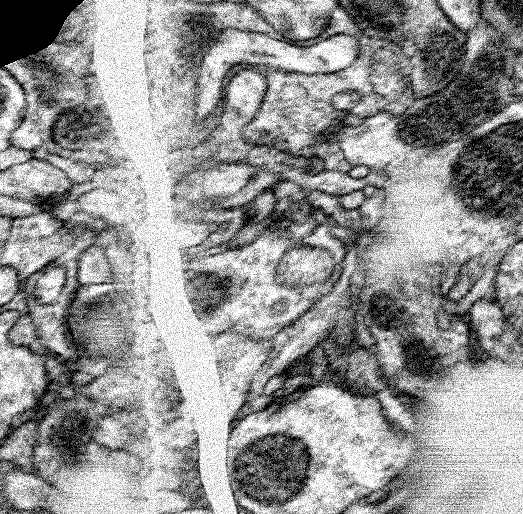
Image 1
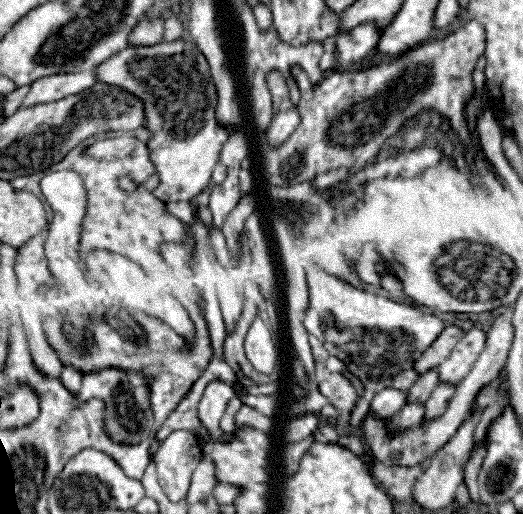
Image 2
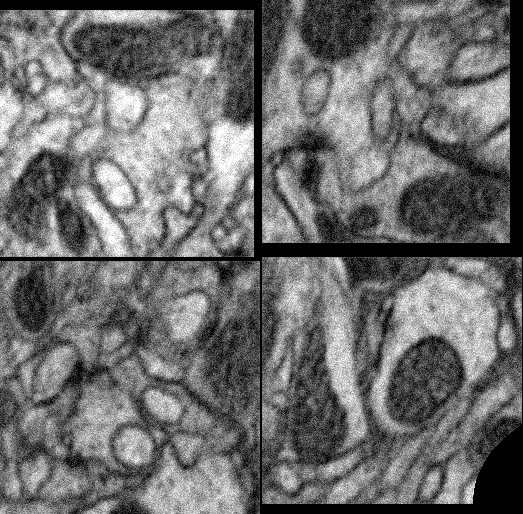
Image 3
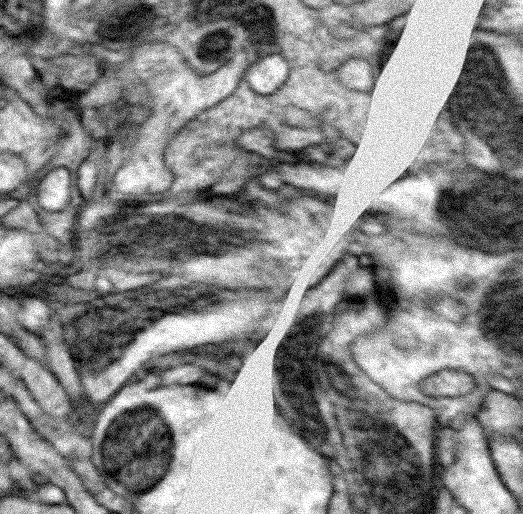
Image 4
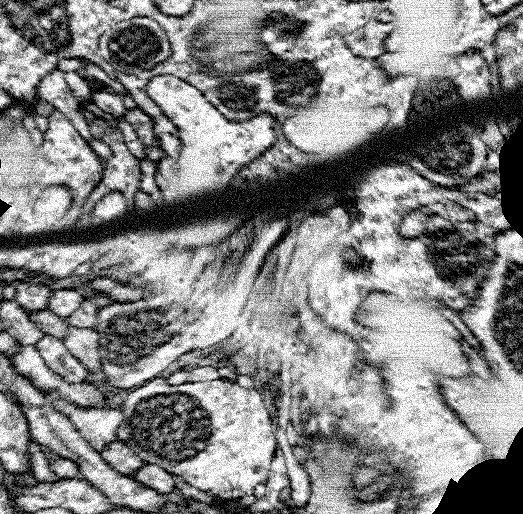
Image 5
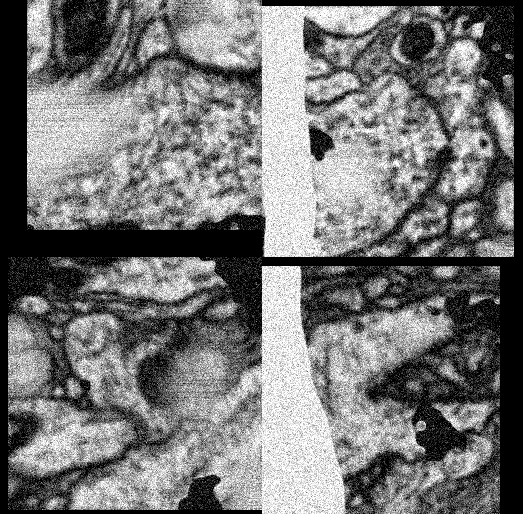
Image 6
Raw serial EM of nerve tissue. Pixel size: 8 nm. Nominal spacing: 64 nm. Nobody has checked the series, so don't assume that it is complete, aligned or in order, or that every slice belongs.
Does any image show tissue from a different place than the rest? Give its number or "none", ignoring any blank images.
6

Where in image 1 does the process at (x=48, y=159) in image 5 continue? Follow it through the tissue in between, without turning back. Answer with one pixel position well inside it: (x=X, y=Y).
(x=36, y=243)

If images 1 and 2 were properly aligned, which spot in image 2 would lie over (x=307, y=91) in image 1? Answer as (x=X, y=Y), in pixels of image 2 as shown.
(x=108, y=215)

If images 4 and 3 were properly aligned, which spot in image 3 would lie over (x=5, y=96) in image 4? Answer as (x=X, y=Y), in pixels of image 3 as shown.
(x=60, y=436)

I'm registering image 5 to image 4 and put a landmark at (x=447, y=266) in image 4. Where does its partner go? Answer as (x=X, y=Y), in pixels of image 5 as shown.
(x=395, y=188)

